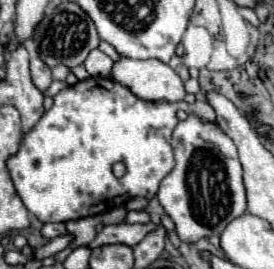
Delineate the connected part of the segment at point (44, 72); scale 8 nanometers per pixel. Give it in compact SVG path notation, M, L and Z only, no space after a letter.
M34 57L30 61L30 71L32 71L32 81L40 91L46 91L52 83L52 75L50 75L50 67L42 65L42 61L38 57Z

